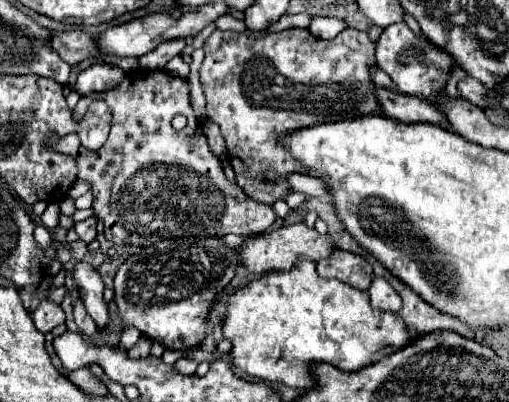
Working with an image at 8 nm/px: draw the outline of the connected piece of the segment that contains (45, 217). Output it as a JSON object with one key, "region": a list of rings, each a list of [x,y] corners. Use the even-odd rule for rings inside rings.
{"region":[[[49,203],[49,205],[47,205],[47,209],[45,209],[45,213],[41,215],[41,221],[43,221],[43,225],[45,225],[45,227],[53,229],[53,227],[57,227],[57,225],[59,225],[59,215],[61,215],[59,203]]]}

